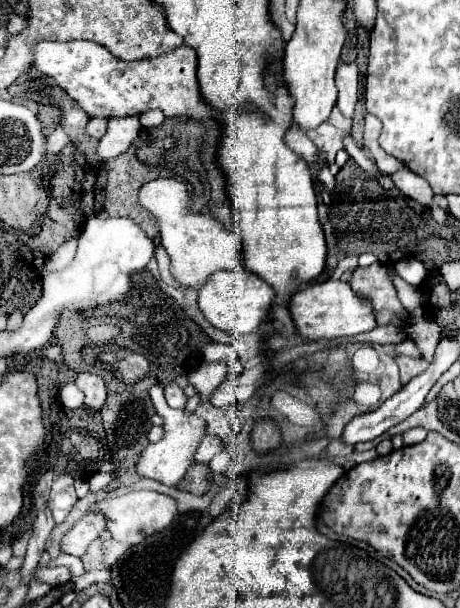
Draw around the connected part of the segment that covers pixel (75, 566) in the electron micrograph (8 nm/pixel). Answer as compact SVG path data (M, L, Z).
M62 554L56 559L51 559L50 561L54 561L54 564L48 564L48 566L67 566L70 568L72 577L74 576L81 576L85 573L85 569L83 563L80 558Z

